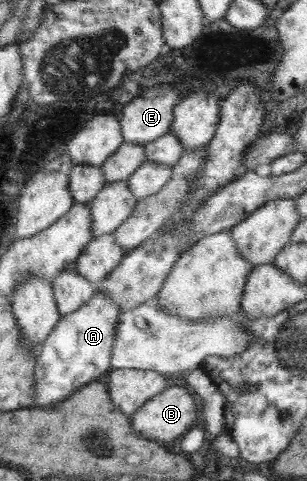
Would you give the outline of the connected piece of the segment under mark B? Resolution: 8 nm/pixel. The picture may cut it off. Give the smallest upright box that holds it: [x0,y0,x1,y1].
[132,385,199,442]

